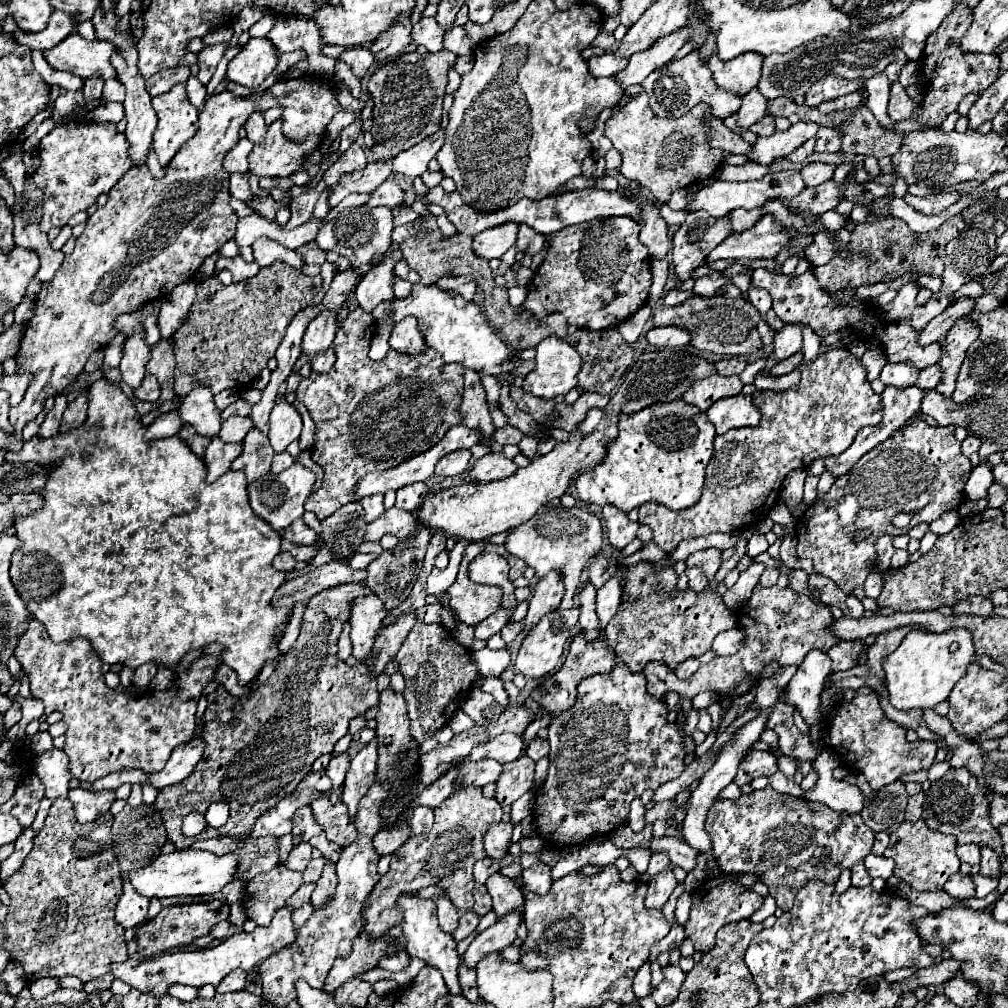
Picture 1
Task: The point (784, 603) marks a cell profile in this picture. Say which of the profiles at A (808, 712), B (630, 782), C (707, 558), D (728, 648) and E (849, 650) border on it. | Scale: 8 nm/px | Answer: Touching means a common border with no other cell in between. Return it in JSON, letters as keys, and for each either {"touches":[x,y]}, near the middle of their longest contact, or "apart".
{"A":{"touches":[810,650]},"B":{"touches":[647,687]},"C":"apart","D":{"touches":[741,643]},"E":{"touches":[833,645]}}

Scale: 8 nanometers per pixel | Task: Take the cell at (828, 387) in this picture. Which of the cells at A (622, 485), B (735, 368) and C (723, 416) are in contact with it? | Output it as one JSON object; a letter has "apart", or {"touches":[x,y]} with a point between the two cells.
{"A":{"touches":[701,489]},"B":"apart","C":{"touches":[746,426]}}

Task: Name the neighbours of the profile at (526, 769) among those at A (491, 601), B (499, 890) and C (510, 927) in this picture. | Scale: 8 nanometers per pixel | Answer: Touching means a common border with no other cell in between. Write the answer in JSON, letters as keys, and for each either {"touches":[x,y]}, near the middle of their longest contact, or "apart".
{"A":"apart","B":"apart","C":"apart"}

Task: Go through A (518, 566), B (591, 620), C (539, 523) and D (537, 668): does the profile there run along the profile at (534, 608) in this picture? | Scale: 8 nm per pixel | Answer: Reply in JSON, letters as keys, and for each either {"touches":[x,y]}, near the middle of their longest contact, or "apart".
{"A":"apart","B":"apart","C":{"touches":[562,581]},"D":{"touches":[541,618]}}

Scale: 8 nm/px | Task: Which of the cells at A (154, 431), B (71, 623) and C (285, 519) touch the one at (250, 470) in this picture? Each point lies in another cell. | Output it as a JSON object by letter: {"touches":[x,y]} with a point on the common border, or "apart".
{"A":"apart","B":{"touches":[241,471]},"C":{"touches":[259,478]}}

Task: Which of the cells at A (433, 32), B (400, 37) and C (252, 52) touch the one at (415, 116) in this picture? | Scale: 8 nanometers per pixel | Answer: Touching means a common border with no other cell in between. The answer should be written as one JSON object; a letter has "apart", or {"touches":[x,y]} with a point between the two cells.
{"A":{"touches":[435,52]},"B":{"touches":[391,58]},"C":"apart"}

